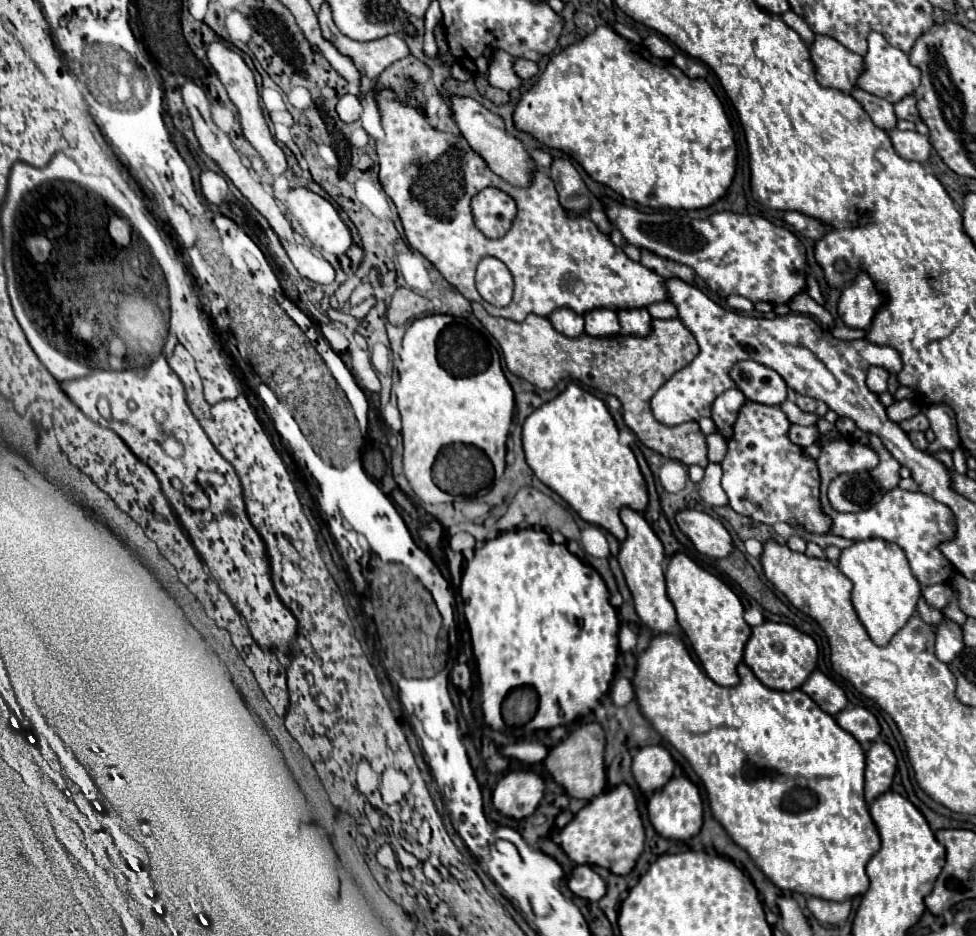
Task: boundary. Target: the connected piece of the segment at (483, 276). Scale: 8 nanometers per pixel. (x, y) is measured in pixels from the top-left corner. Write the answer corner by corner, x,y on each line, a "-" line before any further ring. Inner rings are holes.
483,258
477,266
477,290
493,306
505,306
513,296
513,278
497,258

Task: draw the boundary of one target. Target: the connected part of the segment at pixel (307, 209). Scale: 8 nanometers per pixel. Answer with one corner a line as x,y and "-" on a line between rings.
295,188
289,192
285,206
317,248
329,254
347,252
351,246
349,228
325,198
307,188

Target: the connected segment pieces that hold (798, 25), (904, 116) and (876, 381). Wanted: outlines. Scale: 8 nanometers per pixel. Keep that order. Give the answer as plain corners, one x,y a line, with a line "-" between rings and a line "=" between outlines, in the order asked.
785,12
785,14
781,14
781,18
783,18
783,22
789,26
789,28
793,28
799,36
801,36
801,40
805,42
805,44
811,44
813,42
813,32
811,32
811,28
805,24
805,20
801,20
801,16
797,16
795,12
=
905,96
903,100
893,104
895,108
895,116
901,120
911,120
911,122
919,122
919,112
915,106
915,98
913,96
=
873,366
873,368
869,368
869,374
867,374
867,388
871,390
871,392
875,392
875,394
881,394
881,392
885,392
887,390
887,370
883,370
883,368
877,368
877,366

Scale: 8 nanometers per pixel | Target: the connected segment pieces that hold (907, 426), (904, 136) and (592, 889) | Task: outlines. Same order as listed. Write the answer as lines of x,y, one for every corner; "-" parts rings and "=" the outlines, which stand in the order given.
919,412
919,414
915,414
913,418
903,420
899,426
901,426
906,433
911,432
911,430
921,430
921,432
925,432
925,430
929,428
929,420
927,420
927,416
925,416
923,412
=
893,128
893,132
887,132
895,152
905,158
905,160
915,160
915,162
927,162
929,152
931,152
931,142
929,136
917,134
917,132
901,132
=
575,866
571,870
567,886
575,896
591,900
591,902
601,900
607,890
601,876
597,872
593,872
589,866

